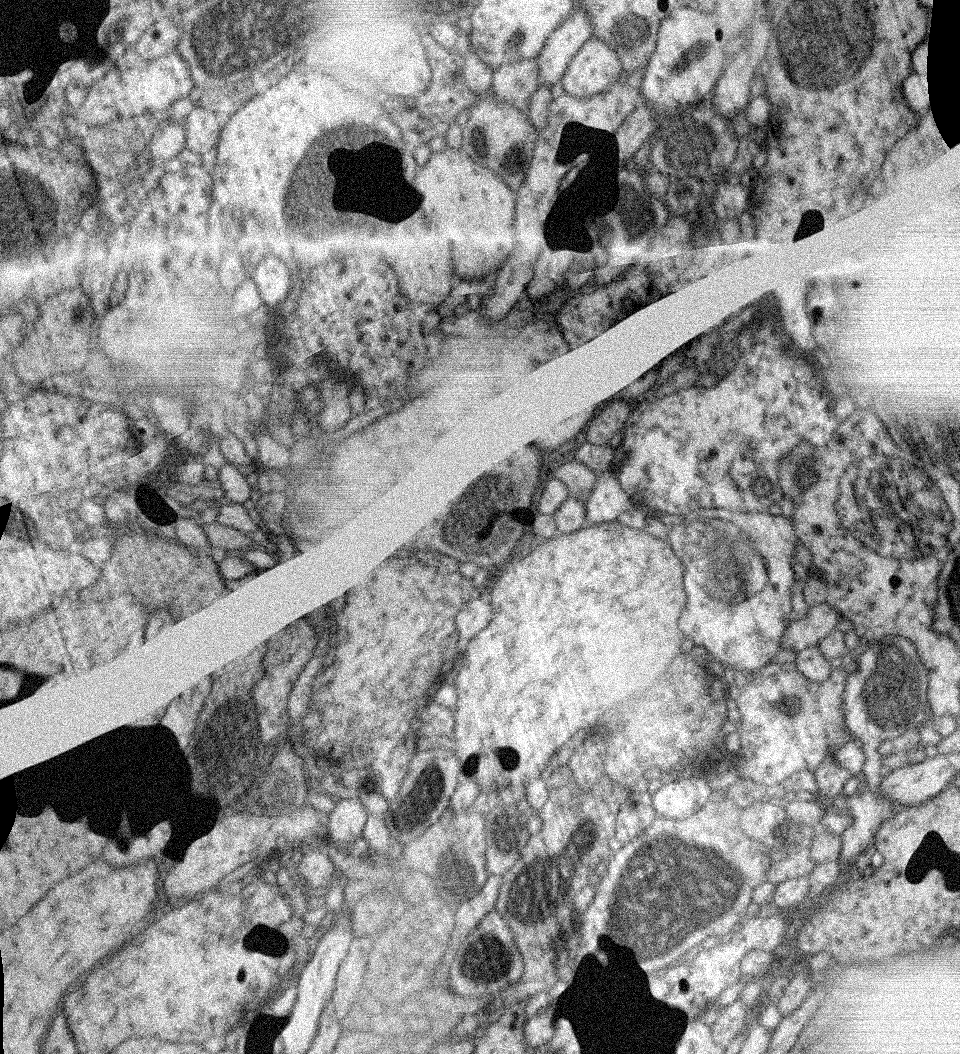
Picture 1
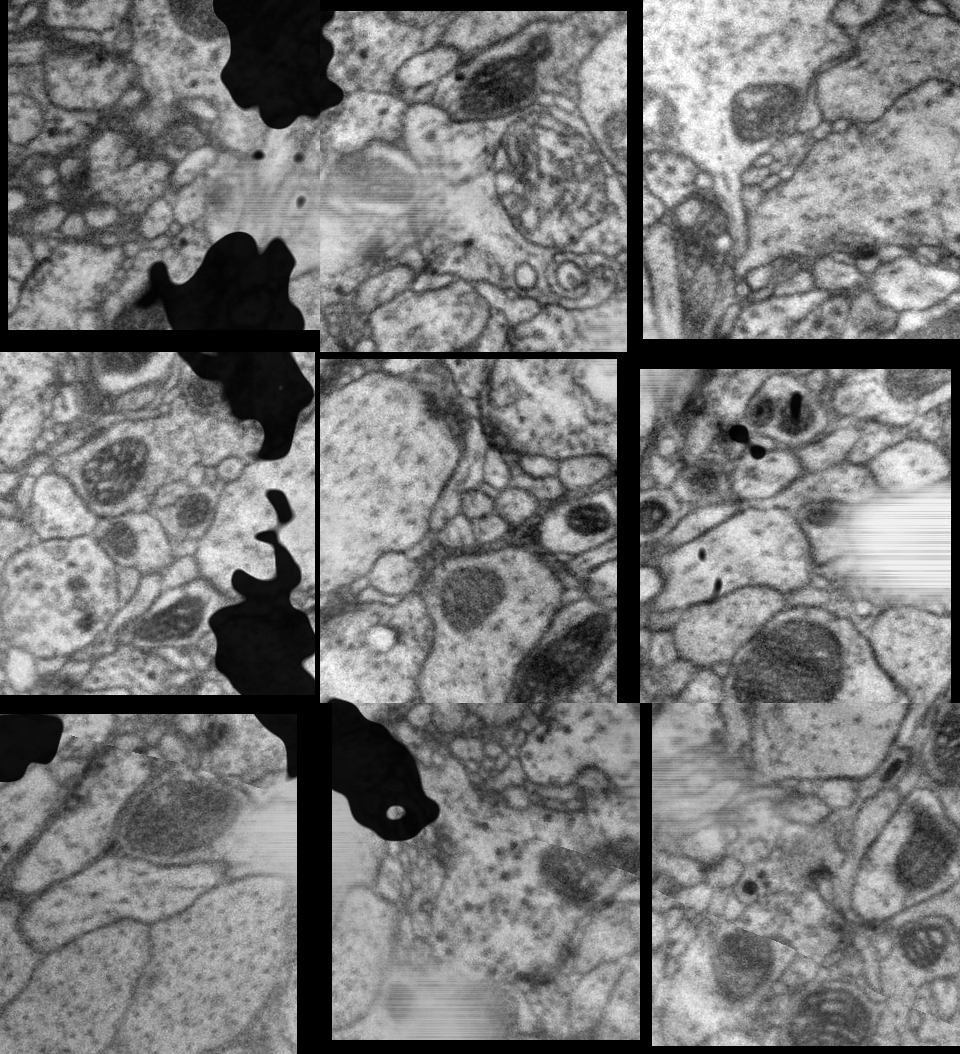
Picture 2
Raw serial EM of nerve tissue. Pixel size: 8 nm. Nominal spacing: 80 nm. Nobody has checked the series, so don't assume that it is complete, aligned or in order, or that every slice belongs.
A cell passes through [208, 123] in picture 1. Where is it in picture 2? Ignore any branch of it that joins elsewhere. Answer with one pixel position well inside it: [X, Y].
[835, 793]

